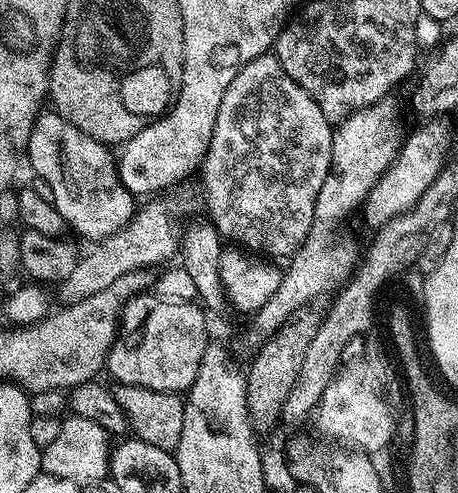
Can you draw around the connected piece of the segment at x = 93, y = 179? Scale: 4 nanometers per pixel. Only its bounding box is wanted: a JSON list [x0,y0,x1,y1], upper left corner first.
[26,110,138,242]

